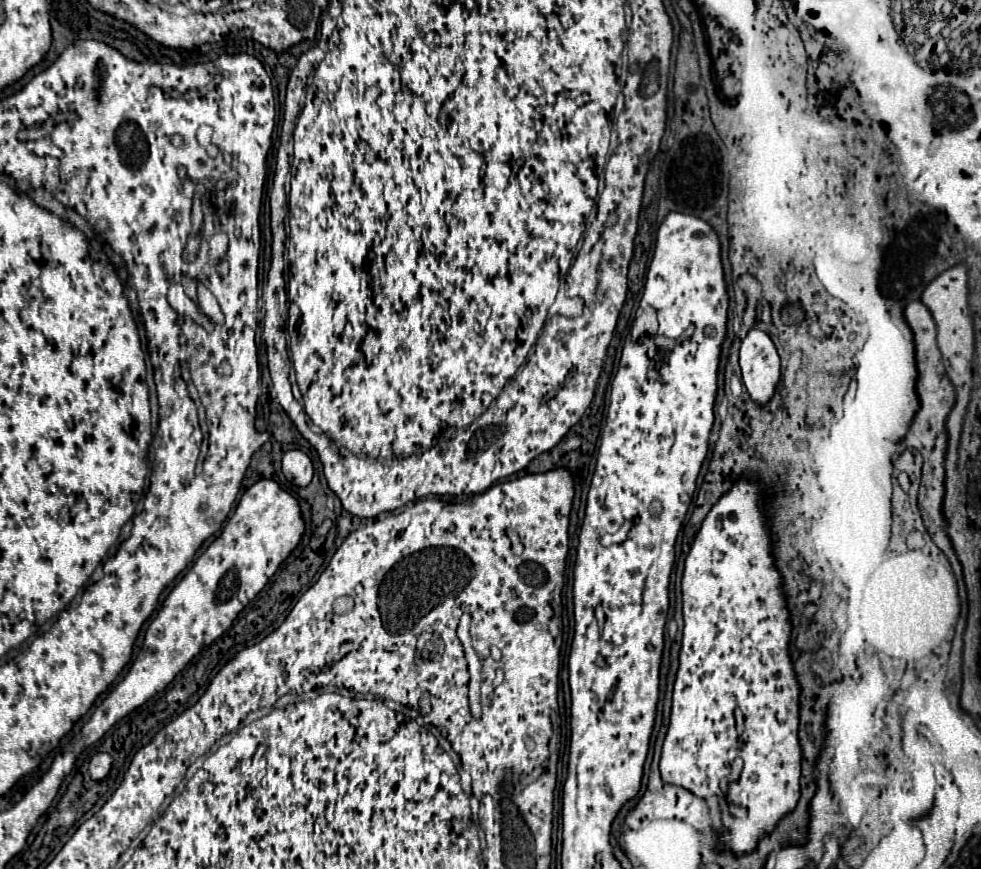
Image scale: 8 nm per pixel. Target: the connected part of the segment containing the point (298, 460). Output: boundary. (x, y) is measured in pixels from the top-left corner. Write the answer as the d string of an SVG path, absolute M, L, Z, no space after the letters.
M300 449L286 451L286 455L282 459L282 471L292 483L296 483L300 487L306 487L314 473L310 457L306 453L302 453Z

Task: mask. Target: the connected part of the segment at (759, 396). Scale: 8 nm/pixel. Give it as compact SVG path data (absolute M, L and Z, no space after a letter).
M752 329L742 341L740 367L750 399L766 405L780 385L780 357L776 345L764 331Z

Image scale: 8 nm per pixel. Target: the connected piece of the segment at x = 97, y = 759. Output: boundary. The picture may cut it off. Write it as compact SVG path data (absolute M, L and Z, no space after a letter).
M98 753L90 759L90 775L94 781L104 781L112 769L112 757L106 753Z

